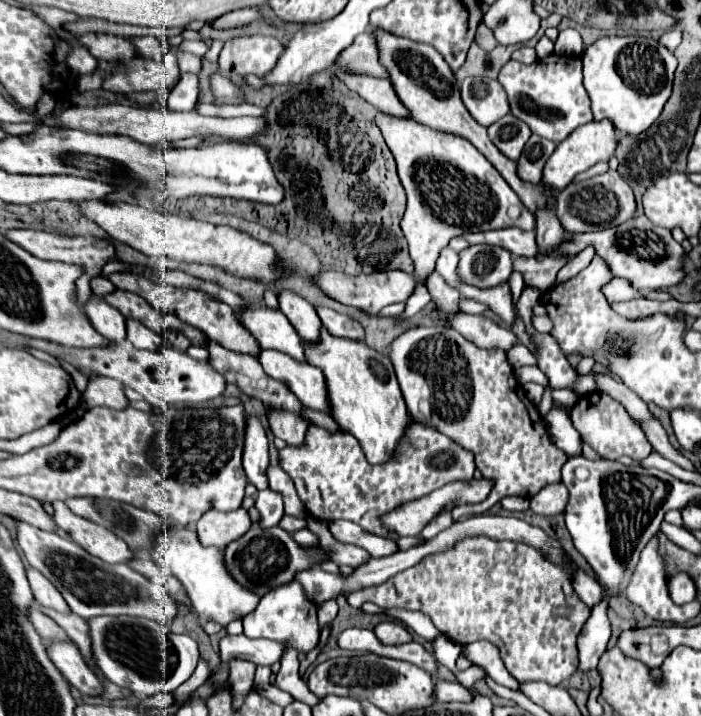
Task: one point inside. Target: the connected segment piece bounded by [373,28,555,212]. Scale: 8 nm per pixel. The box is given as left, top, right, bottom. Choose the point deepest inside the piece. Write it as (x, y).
(421, 78)

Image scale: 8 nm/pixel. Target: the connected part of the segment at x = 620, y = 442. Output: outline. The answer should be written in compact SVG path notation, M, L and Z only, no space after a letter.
M593 392L587 396L581 396L571 412L573 426L581 434L581 438L603 458L607 460L619 460L621 456L631 456L633 460L641 462L651 454L651 444L647 442L641 426L627 414L627 410L613 398L601 392Z

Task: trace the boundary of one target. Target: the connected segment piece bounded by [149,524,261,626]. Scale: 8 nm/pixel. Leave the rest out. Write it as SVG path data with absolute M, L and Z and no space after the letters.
M169 524L169 530L157 534L157 540L149 552L161 566L165 566L175 578L179 578L203 622L213 620L221 626L227 626L231 620L241 620L245 614L253 612L257 608L257 602L261 600L251 590L245 590L241 582L233 582L233 576L229 574L229 570L225 570L223 550L201 546L195 526L175 528L173 524Z

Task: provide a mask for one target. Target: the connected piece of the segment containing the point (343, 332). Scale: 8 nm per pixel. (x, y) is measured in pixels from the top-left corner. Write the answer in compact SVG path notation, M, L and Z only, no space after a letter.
M317 306L315 308L323 326L329 330L329 334L333 336L341 336L341 338L353 338L353 340L363 340L365 338L365 332L363 332L363 326L353 320L351 316L347 314L339 314L331 308L325 308L325 306Z

